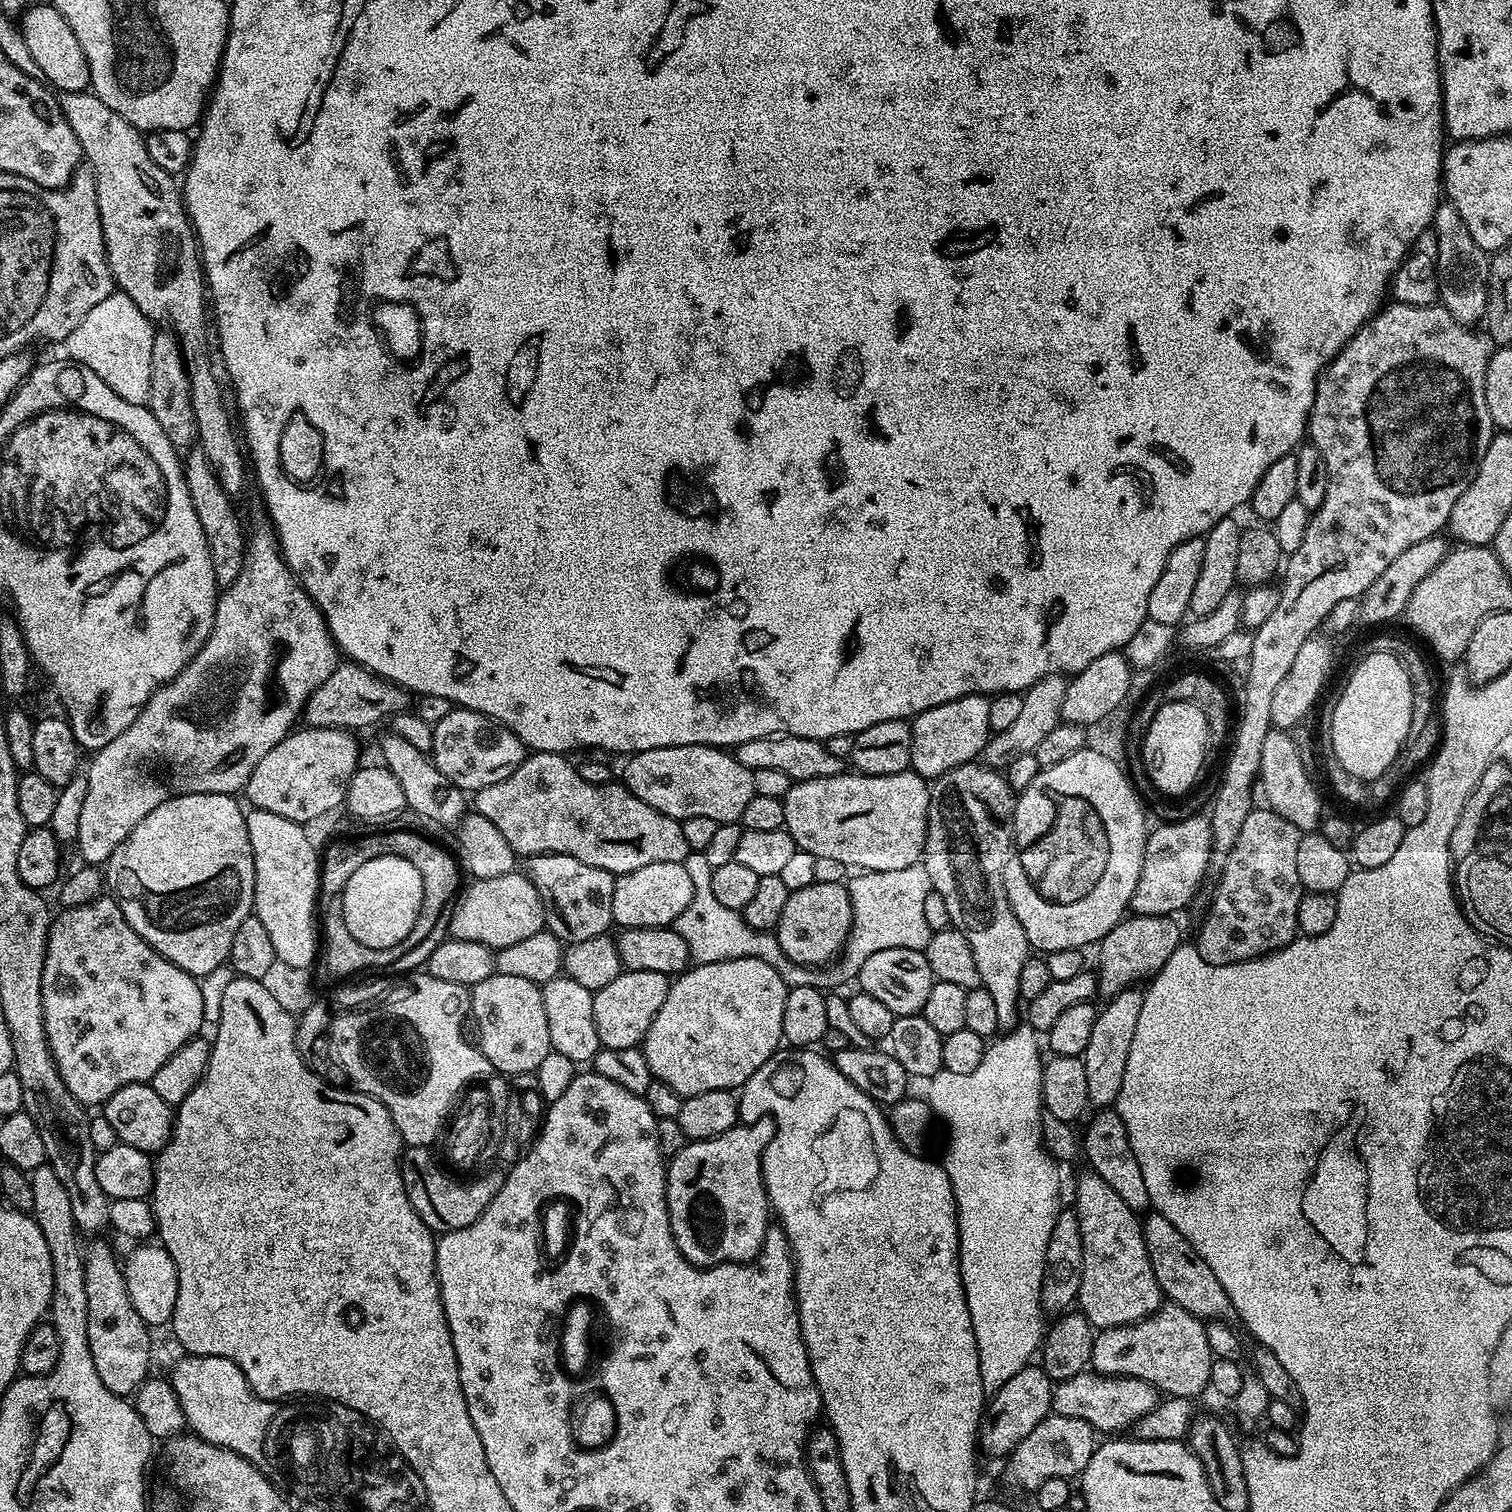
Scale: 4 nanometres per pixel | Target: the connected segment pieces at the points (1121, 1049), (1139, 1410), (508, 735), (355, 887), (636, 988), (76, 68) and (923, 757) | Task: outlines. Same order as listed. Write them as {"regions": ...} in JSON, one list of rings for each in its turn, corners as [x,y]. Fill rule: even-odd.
{"regions":[[[[1139,987],[1122,990],[1107,1001],[1105,1008],[1096,1013],[1094,1030],[1082,1057],[1086,1066],[1086,1094],[1089,1105],[1104,1110],[1115,1105],[1118,1090],[1122,1090],[1122,1078],[1126,1074],[1126,1058],[1130,1058],[1130,1045],[1134,1043],[1134,1030],[1138,1026],[1138,1014],[1142,1014],[1143,991]]],[[[1085,1370],[1074,1374],[1074,1378],[1059,1381],[1052,1389],[1052,1412],[1066,1418],[1082,1418],[1100,1434],[1120,1434],[1131,1429],[1158,1403],[1158,1390],[1138,1378],[1129,1376],[1103,1376],[1101,1372]],[[1108,1432],[1108,1433],[1104,1433]]],[[[452,706],[447,710],[445,716],[443,713],[432,724],[430,759],[455,788],[475,794],[486,786],[494,786],[494,782],[502,782],[502,778],[510,778],[522,766],[526,755],[524,743],[506,725],[469,708]]],[[[374,857],[347,873],[345,880],[348,881],[342,884],[341,914],[346,930],[362,946],[392,947],[413,930],[424,896],[422,871],[415,869],[413,863],[402,857]]],[[[654,970],[621,971],[610,986],[594,993],[594,1026],[601,1045],[606,1048],[634,1048],[643,1045],[646,1030],[654,1022],[654,1014],[662,1010],[670,980],[665,973]]],[[[52,3],[35,4],[19,17],[18,27],[30,50],[30,58],[38,62],[40,76],[57,93],[85,91],[92,83],[90,66],[86,62],[86,54],[82,54],[82,46],[78,46],[78,38],[74,38],[74,30],[70,30],[70,22],[58,14]]],[[[957,696],[954,702],[934,706],[911,721],[910,768],[931,782],[963,764],[971,764],[983,753],[992,732],[990,699],[982,696]]]]}

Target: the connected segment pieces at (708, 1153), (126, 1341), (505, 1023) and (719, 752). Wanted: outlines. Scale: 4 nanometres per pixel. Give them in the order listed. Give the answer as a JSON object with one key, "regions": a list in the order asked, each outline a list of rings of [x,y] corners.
{"regions":[[[[763,1116],[752,1124],[737,1123],[736,1127],[726,1130],[726,1134],[685,1143],[684,1148],[667,1161],[664,1201],[668,1203],[670,1230],[684,1259],[697,1268],[712,1268],[716,1264],[747,1264],[760,1252],[770,1226],[770,1205],[764,1189],[762,1158],[775,1133],[775,1120]]],[[[96,1238],[92,1245],[87,1245],[83,1253],[84,1277],[86,1278],[86,1334],[90,1342],[90,1354],[94,1354],[94,1370],[98,1370],[98,1378],[106,1382],[108,1389],[125,1398],[131,1397],[136,1389],[149,1379],[148,1363],[152,1360],[152,1340],[148,1337],[149,1325],[138,1318],[138,1310],[130,1302],[130,1294],[126,1290],[126,1278],[121,1261],[116,1261],[112,1248],[106,1241]]],[[[495,971],[482,978],[482,982],[471,985],[470,1016],[473,1021],[476,1019],[476,1028],[480,1031],[478,1047],[497,1073],[512,1078],[523,1072],[535,1073],[538,1062],[552,1051],[541,985],[526,982],[526,978]]],[[[687,744],[686,746],[654,746],[650,750],[631,753],[624,764],[624,787],[634,794],[634,798],[642,798],[646,806],[654,806],[662,814],[678,821],[686,818],[714,818],[717,824],[734,824],[742,818],[742,810],[746,810],[750,798],[757,796],[754,790],[754,778],[749,768],[742,766],[731,751],[715,748],[712,744]]]]}

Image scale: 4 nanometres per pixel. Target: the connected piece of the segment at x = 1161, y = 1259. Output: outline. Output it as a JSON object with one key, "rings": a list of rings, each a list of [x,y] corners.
{"rings":[[[1152,1212],[1143,1219],[1141,1228],[1146,1242],[1147,1256],[1160,1286],[1161,1293],[1173,1304],[1180,1305],[1188,1313],[1206,1319],[1229,1319],[1233,1315],[1229,1295],[1222,1289],[1222,1284],[1214,1275],[1214,1270],[1202,1261],[1198,1252],[1168,1218]]]}

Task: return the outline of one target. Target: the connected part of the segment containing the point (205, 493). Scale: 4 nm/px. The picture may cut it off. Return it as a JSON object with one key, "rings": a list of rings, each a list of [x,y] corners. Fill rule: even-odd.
{"rings":[[[192,450],[187,453],[184,464],[186,486],[190,490],[190,502],[194,502],[194,510],[198,514],[198,522],[202,522],[202,534],[206,534],[206,542],[210,550],[210,562],[214,566],[214,578],[217,585],[227,586],[238,578],[244,565],[246,551],[246,531],[240,525],[240,516],[236,513],[233,497],[222,490],[214,470],[204,451]]]}

